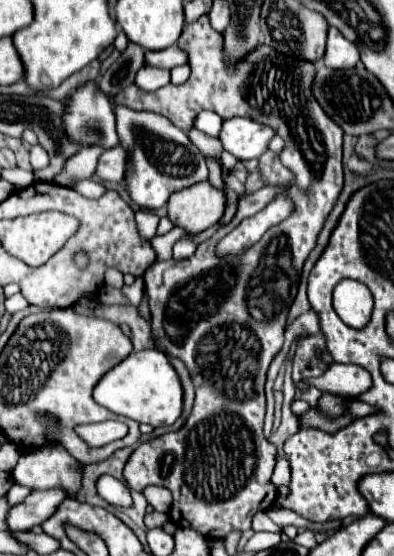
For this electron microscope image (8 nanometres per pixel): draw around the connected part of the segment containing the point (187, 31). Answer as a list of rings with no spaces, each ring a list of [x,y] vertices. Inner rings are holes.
[[[201,16],[195,22],[187,22],[183,26],[179,46],[189,54],[189,64],[193,66],[189,80],[181,86],[167,84],[155,92],[143,92],[135,84],[131,84],[113,98],[115,106],[127,106],[131,110],[147,110],[161,114],[169,118],[183,132],[193,128],[193,120],[199,112],[211,110],[217,112],[223,120],[233,116],[245,116],[257,122],[265,122],[267,126],[273,126],[273,130],[277,130],[277,134],[287,142],[285,150],[281,152],[283,166],[293,172],[293,178],[289,180],[287,186],[265,186],[253,194],[239,198],[239,208],[235,218],[227,226],[221,226],[209,240],[199,244],[197,252],[191,258],[187,260],[171,258],[163,262],[157,260],[143,274],[145,294],[153,318],[155,342],[163,352],[169,352],[171,356],[177,356],[185,362],[195,384],[195,404],[189,418],[197,418],[197,422],[185,422],[183,428],[179,428],[173,434],[165,434],[139,444],[123,468],[123,478],[127,480],[129,488],[137,492],[143,492],[145,486],[151,484],[169,488],[173,494],[173,510],[169,510],[171,522],[175,526],[189,526],[193,530],[199,530],[199,534],[211,540],[225,538],[231,530],[241,530],[241,532],[249,530],[253,514],[269,510],[277,502],[279,494],[277,488],[271,484],[277,448],[263,436],[265,374],[271,360],[277,356],[277,352],[283,346],[287,312],[297,294],[303,262],[309,256],[309,252],[315,248],[317,234],[343,188],[343,164],[341,164],[343,130],[337,128],[337,124],[333,124],[331,118],[325,118],[321,106],[313,102],[311,80],[315,64],[283,56],[269,46],[259,46],[243,62],[225,68],[221,58],[221,42],[223,42],[221,34],[211,28],[207,16]],[[279,194],[287,194],[291,198],[293,202],[291,216],[283,220],[279,226],[269,228],[265,236],[243,258],[229,258],[229,260],[217,258],[215,244],[221,240],[221,236],[239,226],[243,218],[253,216],[255,212],[265,208]],[[233,362],[235,362],[235,376],[229,374]],[[213,414],[227,414],[227,416],[219,416],[215,422],[209,422]],[[241,420],[245,428],[231,428],[231,436],[223,436],[225,426],[241,426]]]

